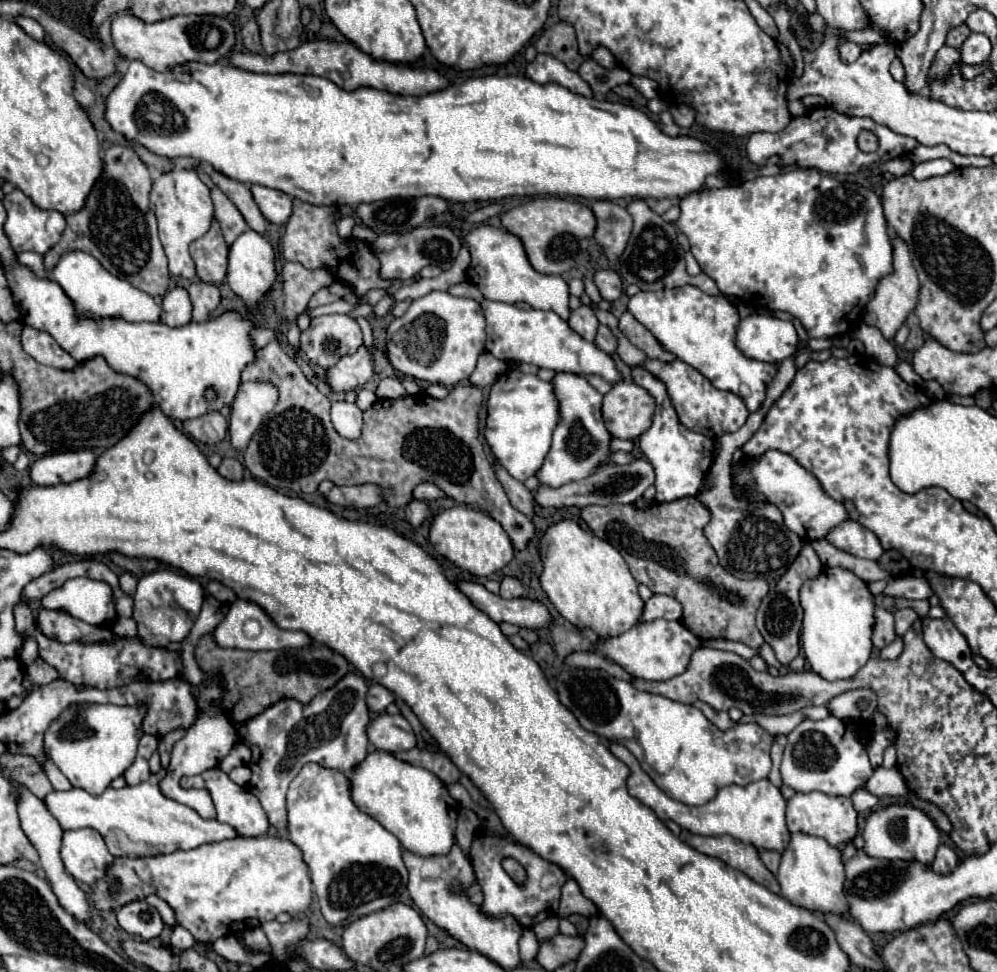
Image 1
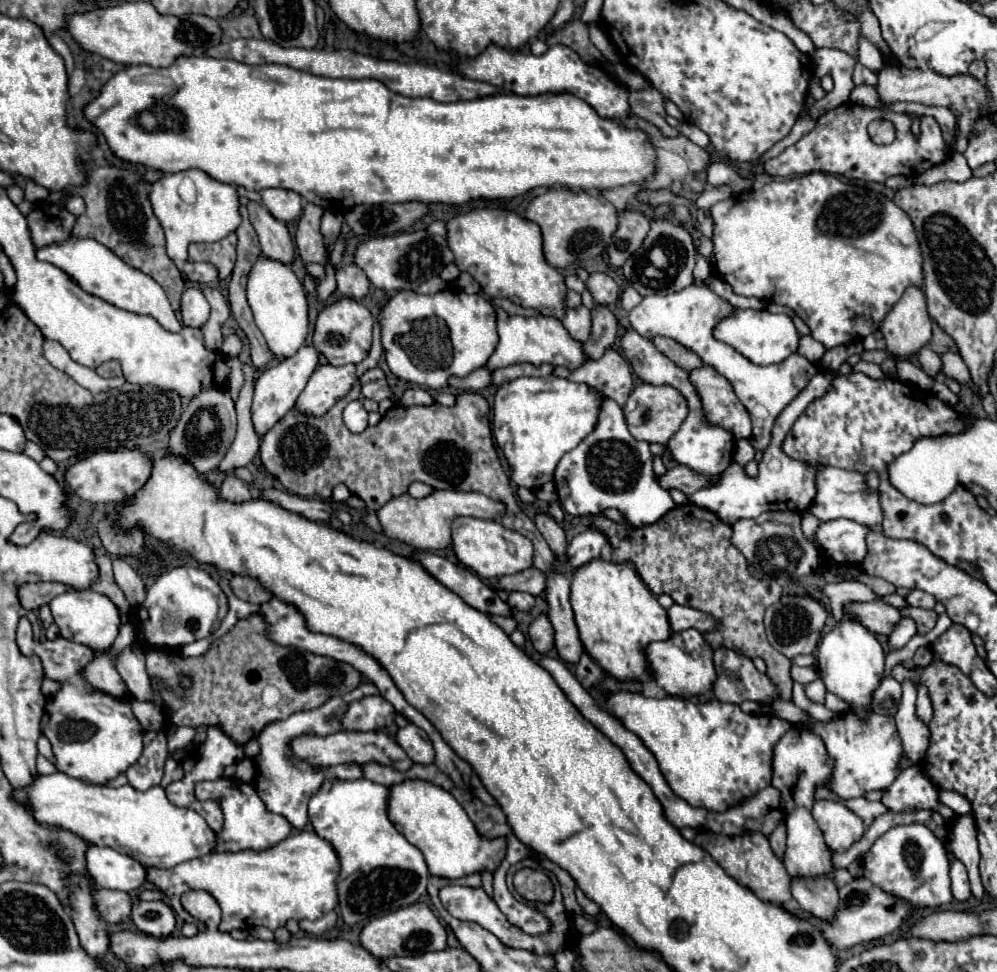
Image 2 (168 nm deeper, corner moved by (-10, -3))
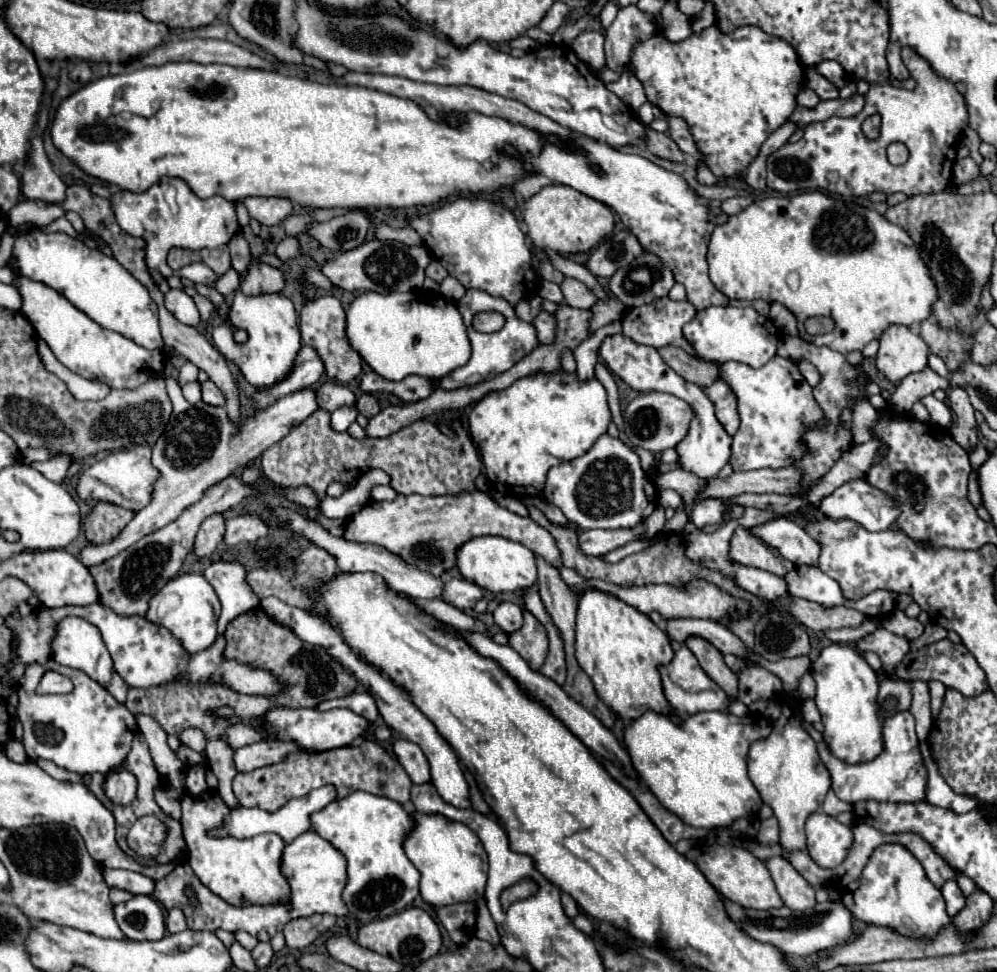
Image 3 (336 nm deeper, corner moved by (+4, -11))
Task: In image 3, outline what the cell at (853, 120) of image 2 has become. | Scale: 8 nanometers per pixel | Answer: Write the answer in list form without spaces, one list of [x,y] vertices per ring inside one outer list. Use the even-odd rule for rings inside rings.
[[[902,47],[902,61],[906,69],[910,71],[910,77],[916,81],[916,87],[912,91],[898,89],[894,85],[872,85],[866,95],[864,109],[854,117],[830,117],[820,123],[810,123],[804,129],[804,137],[796,143],[786,143],[766,159],[766,181],[768,187],[780,193],[800,193],[800,191],[828,191],[836,195],[854,195],[854,197],[866,197],[874,191],[880,193],[904,193],[908,197],[914,195],[930,195],[940,193],[952,183],[952,167],[956,163],[956,149],[962,131],[968,127],[968,109],[964,97],[956,91],[954,83],[936,75],[934,69],[926,59],[922,59],[914,49]],[[880,113],[882,115],[882,129],[878,139],[866,139],[862,133],[862,123],[866,117]],[[890,143],[904,143],[910,151],[908,163],[896,167],[890,165],[886,159],[886,147]]]

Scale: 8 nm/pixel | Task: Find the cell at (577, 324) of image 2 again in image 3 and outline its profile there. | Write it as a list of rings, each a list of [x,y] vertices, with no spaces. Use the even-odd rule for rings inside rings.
[[[540,311],[540,313],[536,315],[536,319],[532,321],[532,325],[536,327],[536,333],[538,333],[538,341],[540,341],[540,343],[550,343],[550,341],[554,341],[556,319],[554,319],[552,313]]]

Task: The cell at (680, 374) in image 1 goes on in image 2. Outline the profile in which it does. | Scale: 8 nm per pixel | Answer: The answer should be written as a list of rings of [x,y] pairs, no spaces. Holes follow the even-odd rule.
[[[704,365],[690,371],[690,381],[696,385],[696,395],[702,401],[704,419],[710,425],[718,425],[734,435],[734,439],[748,439],[752,433],[752,423],[746,407],[740,403],[728,379],[716,373],[712,367]]]

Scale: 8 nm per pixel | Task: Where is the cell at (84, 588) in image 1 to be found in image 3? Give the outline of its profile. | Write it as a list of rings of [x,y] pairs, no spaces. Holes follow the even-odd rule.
[[[66,617],[64,621],[60,621],[52,649],[54,649],[54,661],[58,661],[60,665],[68,665],[68,667],[84,671],[90,679],[98,681],[102,687],[110,685],[112,657],[102,641],[100,631],[94,625],[90,625],[88,621],[84,621],[80,617]]]

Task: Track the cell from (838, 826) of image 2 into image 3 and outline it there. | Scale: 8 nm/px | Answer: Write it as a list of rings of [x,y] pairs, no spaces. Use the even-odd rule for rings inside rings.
[[[816,811],[806,821],[806,845],[810,857],[826,869],[838,867],[852,847],[852,829],[836,817]]]

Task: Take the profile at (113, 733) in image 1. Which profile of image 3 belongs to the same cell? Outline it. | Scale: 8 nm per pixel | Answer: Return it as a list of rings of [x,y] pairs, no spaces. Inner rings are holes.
[[[50,659],[46,665],[30,665],[18,683],[18,691],[26,691],[26,707],[18,709],[18,719],[24,725],[22,743],[28,757],[54,761],[58,767],[86,775],[86,773],[108,773],[120,765],[132,745],[132,737],[138,731],[134,715],[126,705],[118,703],[104,687],[92,681],[86,673],[74,671]],[[46,671],[56,671],[76,684],[70,695],[36,695],[38,681]]]

